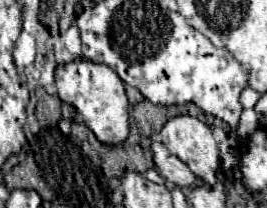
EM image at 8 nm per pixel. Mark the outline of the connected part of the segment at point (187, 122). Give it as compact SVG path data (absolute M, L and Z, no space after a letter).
M175 116L161 130L161 142L183 162L197 162L197 176L215 186L223 180L217 142L211 128L191 116Z

